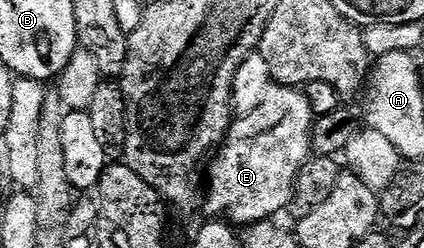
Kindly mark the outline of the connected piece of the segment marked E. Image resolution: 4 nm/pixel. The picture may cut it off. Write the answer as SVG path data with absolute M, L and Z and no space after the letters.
M269 87L262 105L254 113L239 116L211 156L206 171L208 200L204 203L212 214L209 216L223 217L232 225L251 225L271 220L280 210L283 212L296 190L299 171L310 158L313 122L310 101L306 101L303 90Z

